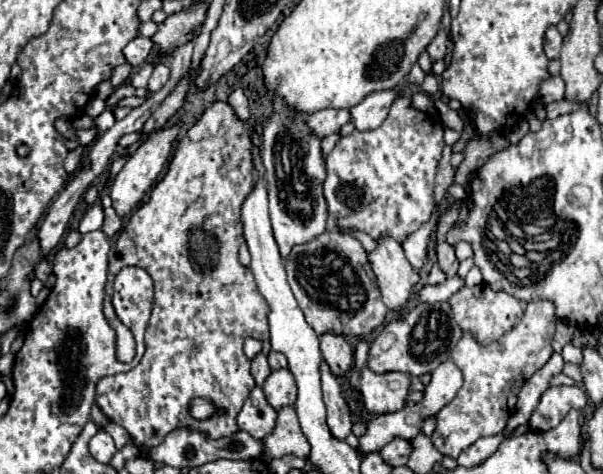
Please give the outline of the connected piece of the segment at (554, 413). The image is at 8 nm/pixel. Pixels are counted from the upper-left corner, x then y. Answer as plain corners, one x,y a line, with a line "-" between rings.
553,386
547,388
531,414
529,430
531,432
547,432
555,428
569,410
583,410
587,402
585,392
579,386

